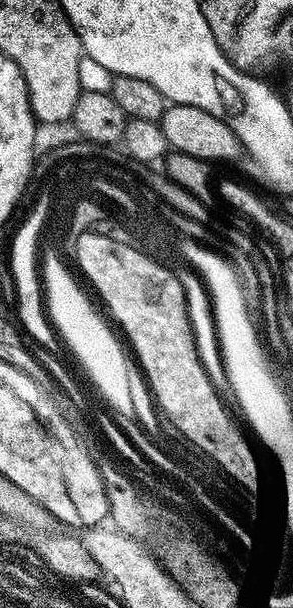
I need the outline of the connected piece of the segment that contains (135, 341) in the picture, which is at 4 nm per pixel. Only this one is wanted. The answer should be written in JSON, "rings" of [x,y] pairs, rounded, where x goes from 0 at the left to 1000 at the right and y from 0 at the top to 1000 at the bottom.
{"rings":[[[328,378],[290,382],[266,391],[259,414],[280,451],[399,525],[396,538],[427,544],[437,571],[454,571],[464,597],[505,630],[532,669],[556,684],[563,676],[567,692],[580,699],[618,697],[645,719],[713,737],[717,747],[741,750],[741,758],[795,776],[805,789],[846,793],[850,803],[891,803],[898,789],[863,752],[863,737],[768,679],[771,660],[727,640],[686,599],[614,459],[587,454],[549,436],[546,426],[502,419],[474,423],[468,414],[413,408],[413,401]]]}

